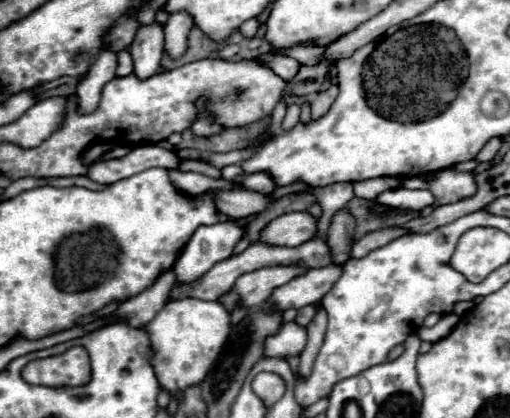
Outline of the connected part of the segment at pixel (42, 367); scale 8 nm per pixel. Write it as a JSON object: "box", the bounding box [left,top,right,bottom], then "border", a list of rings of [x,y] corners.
{"box":[22,353,90,387],"border":[[[62,353],[50,359],[30,361],[22,369],[28,383],[46,387],[78,387],[90,381],[90,361],[86,353]]]}

